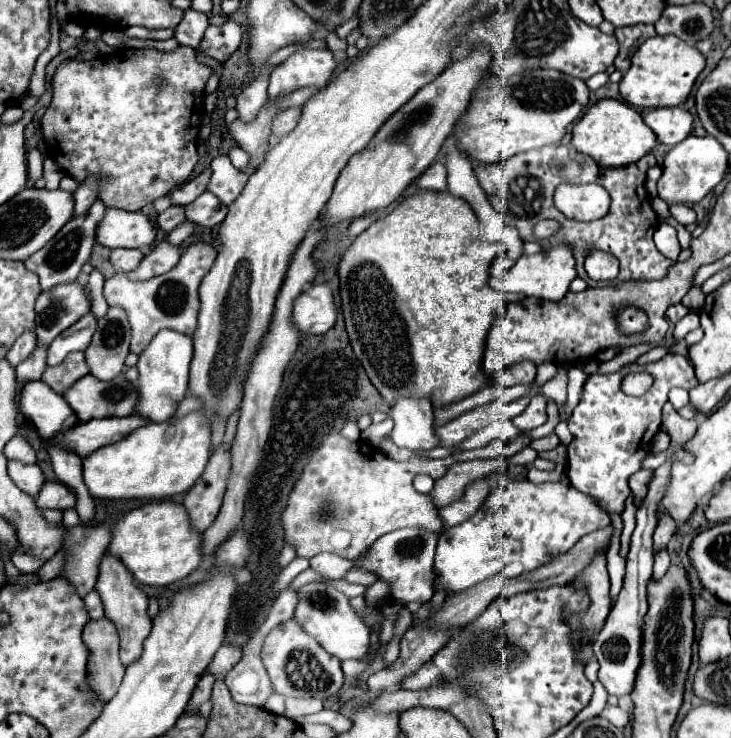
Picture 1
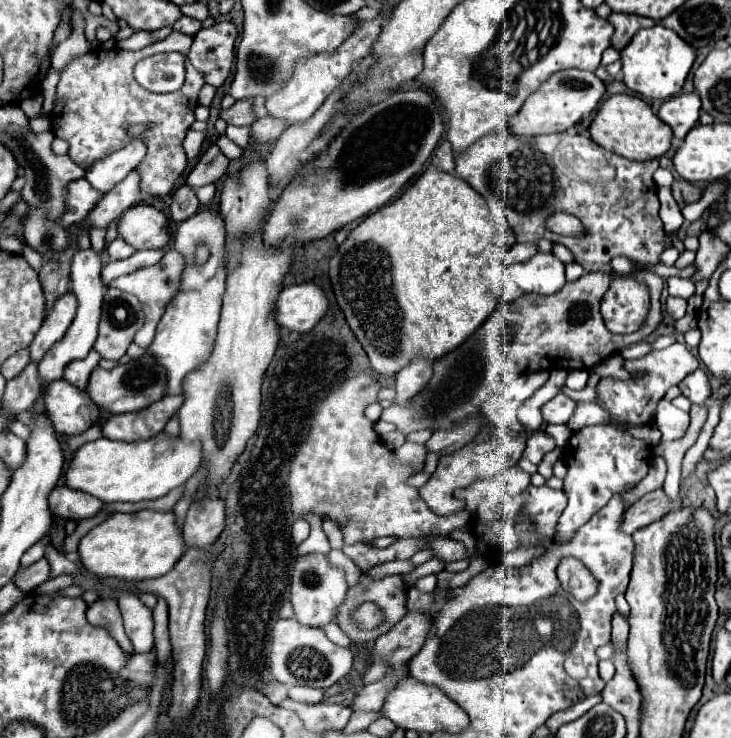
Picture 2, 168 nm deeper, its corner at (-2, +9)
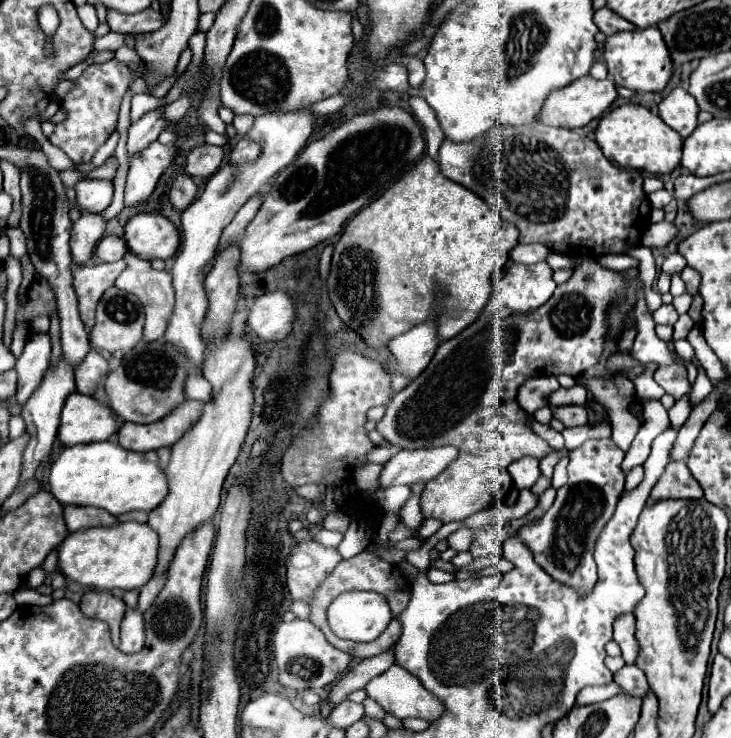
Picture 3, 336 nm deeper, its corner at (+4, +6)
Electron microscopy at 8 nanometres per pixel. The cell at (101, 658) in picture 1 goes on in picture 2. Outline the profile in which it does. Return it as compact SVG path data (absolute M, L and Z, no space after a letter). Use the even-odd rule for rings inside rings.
M100 598L100 600L96 600L94 604L88 606L86 616L88 616L90 624L106 628L126 654L132 652L132 644L130 644L130 640L128 640L128 636L124 632L124 626L122 626L122 616L120 616L118 602L114 598Z

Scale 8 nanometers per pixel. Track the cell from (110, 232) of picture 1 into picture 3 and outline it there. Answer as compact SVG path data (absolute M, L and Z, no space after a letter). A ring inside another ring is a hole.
M138 213L124 225L124 243L140 259L168 259L180 245L178 229L162 215Z

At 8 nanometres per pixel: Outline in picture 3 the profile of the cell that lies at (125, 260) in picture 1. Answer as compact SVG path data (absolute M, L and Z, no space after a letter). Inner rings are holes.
M102 237L96 245L96 257L104 263L112 263L122 259L128 253L126 243L120 237Z

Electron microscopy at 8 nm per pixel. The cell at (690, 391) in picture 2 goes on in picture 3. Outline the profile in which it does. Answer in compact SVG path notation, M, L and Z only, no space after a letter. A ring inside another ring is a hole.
M666 365L656 369L654 381L674 399L680 399L682 395L690 393L690 381L688 381L686 369L680 365Z

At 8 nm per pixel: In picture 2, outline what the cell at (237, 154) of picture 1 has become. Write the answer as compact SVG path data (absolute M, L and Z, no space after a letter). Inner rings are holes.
M228 126L226 136L228 136L232 142L236 142L240 148L244 148L244 146L248 146L248 142L250 142L250 128L248 128L248 126Z

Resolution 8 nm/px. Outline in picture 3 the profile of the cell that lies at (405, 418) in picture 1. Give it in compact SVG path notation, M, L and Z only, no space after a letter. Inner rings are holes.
M432 319L392 339L388 349L396 357L396 371L406 379L416 379L428 367L438 343L436 323Z

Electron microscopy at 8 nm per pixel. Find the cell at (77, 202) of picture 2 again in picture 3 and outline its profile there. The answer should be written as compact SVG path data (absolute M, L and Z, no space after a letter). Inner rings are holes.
M80 179L74 185L76 191L76 209L88 213L102 213L112 201L112 181L98 181L98 179Z

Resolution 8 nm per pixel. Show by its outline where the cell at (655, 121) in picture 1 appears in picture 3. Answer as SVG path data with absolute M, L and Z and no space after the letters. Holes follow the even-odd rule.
M682 87L672 89L670 95L662 99L658 105L658 115L682 139L686 139L698 125L698 105L694 97Z

